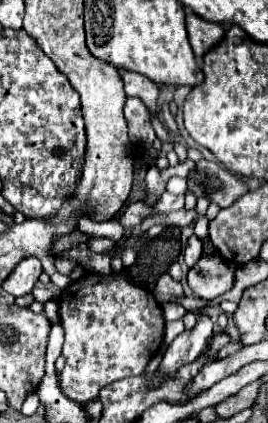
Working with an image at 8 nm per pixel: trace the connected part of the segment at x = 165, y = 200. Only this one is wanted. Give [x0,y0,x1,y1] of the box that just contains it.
[150,193,184,215]

